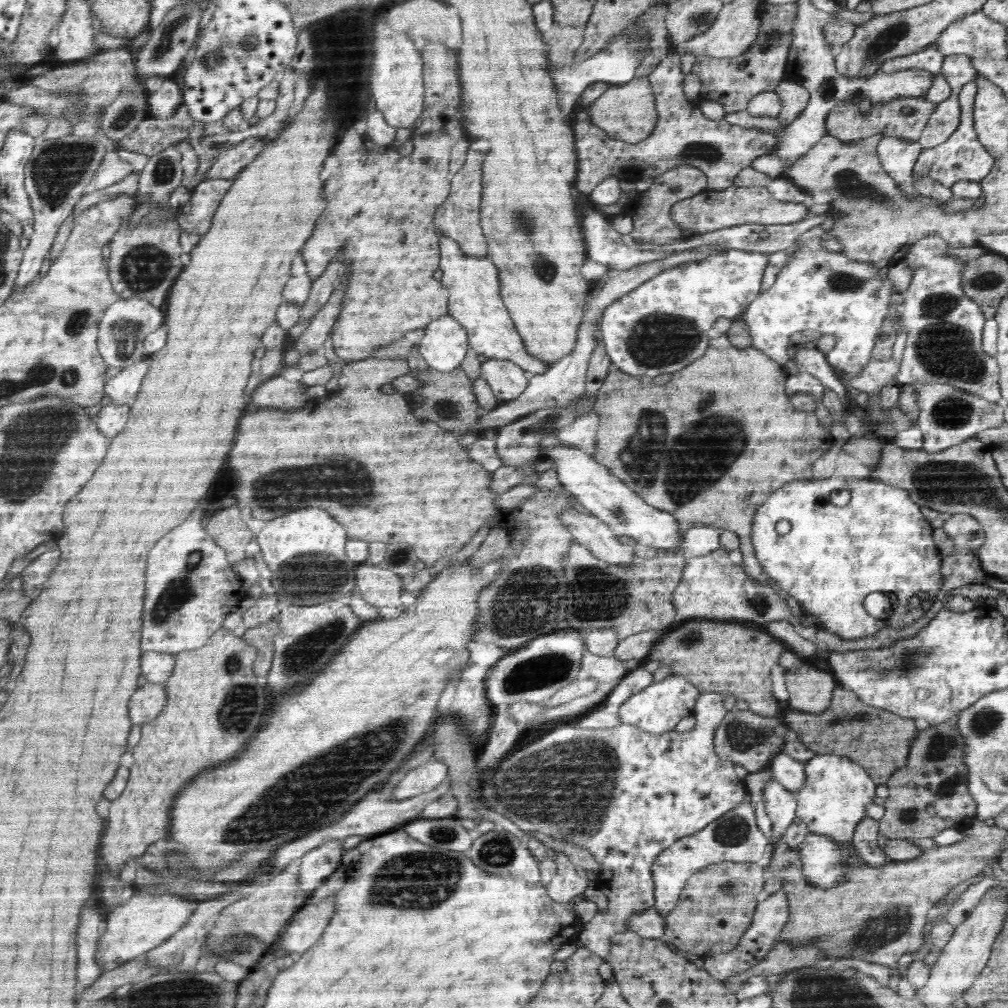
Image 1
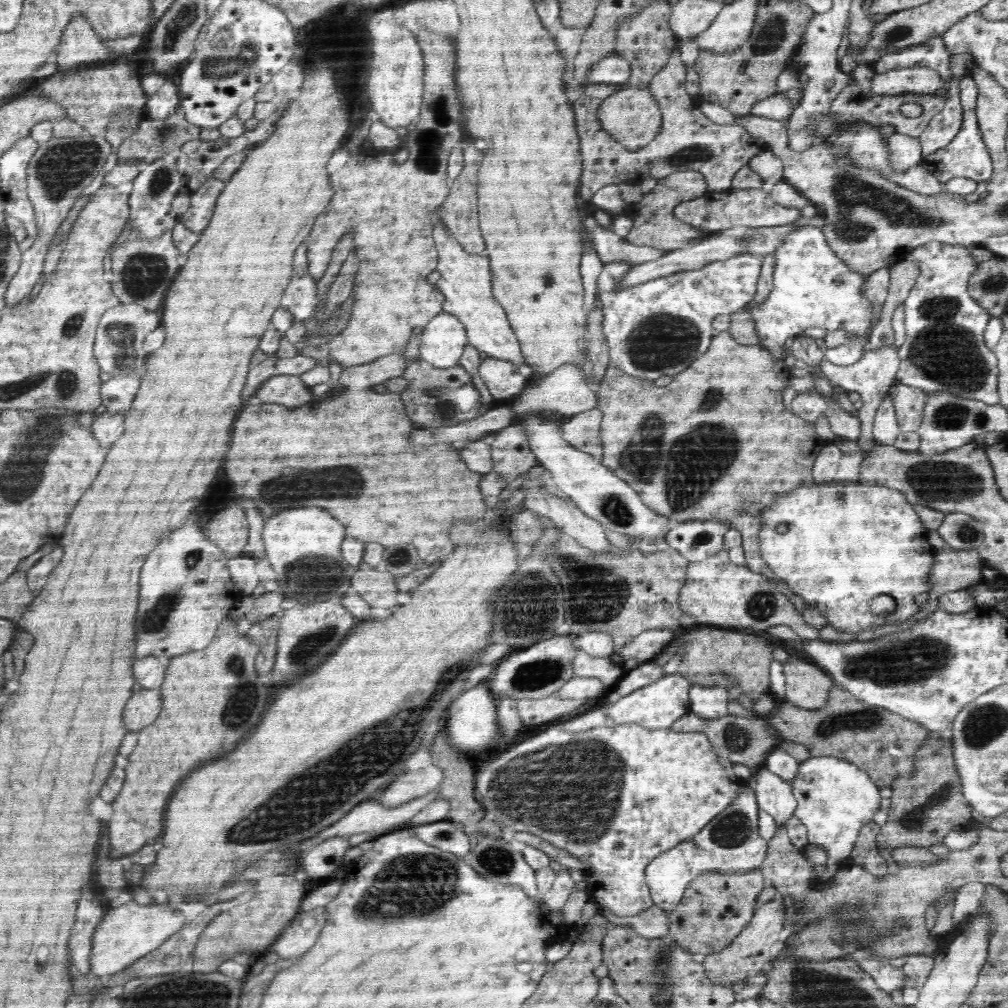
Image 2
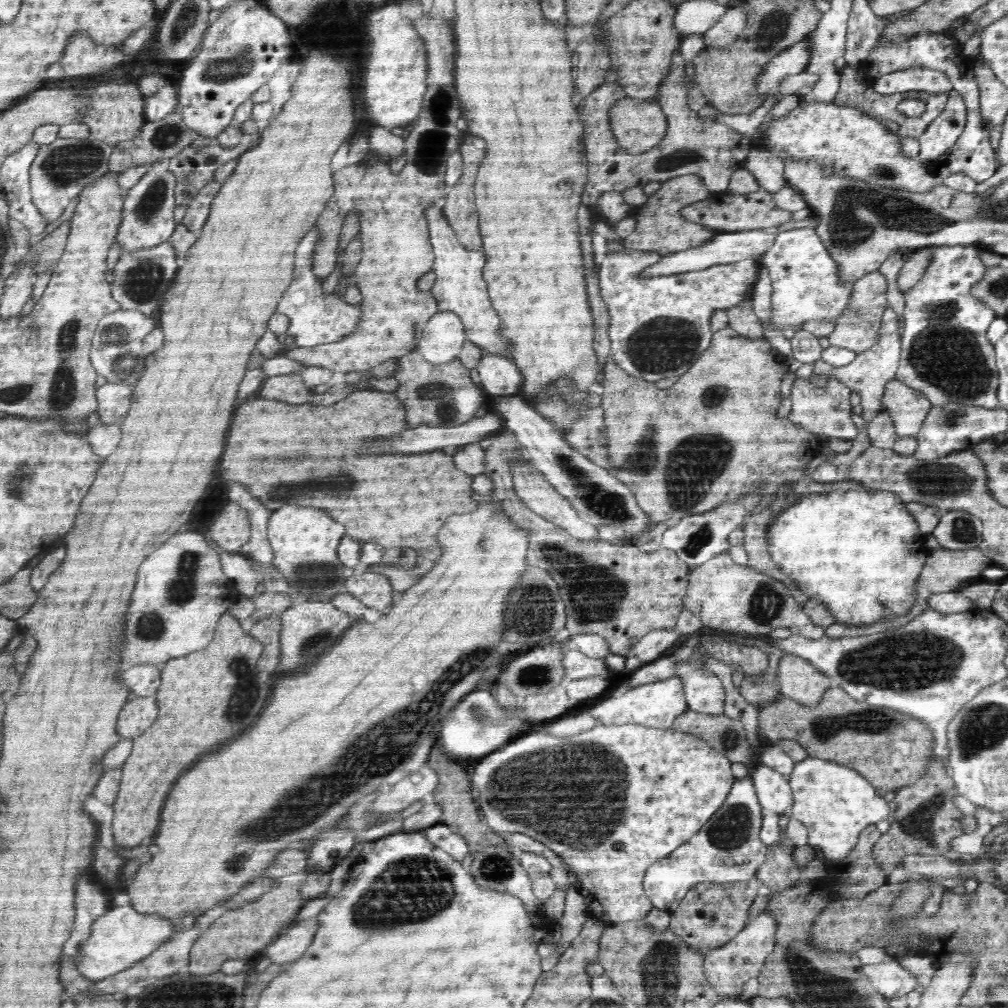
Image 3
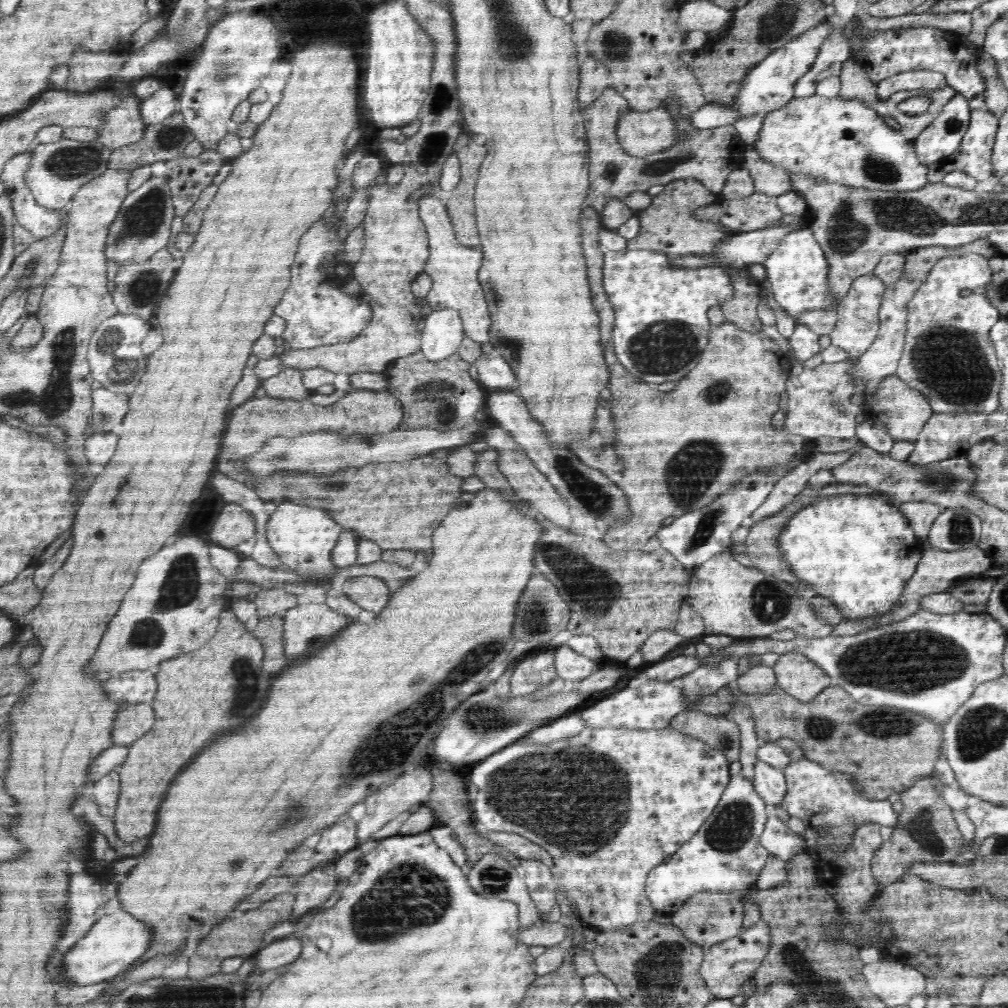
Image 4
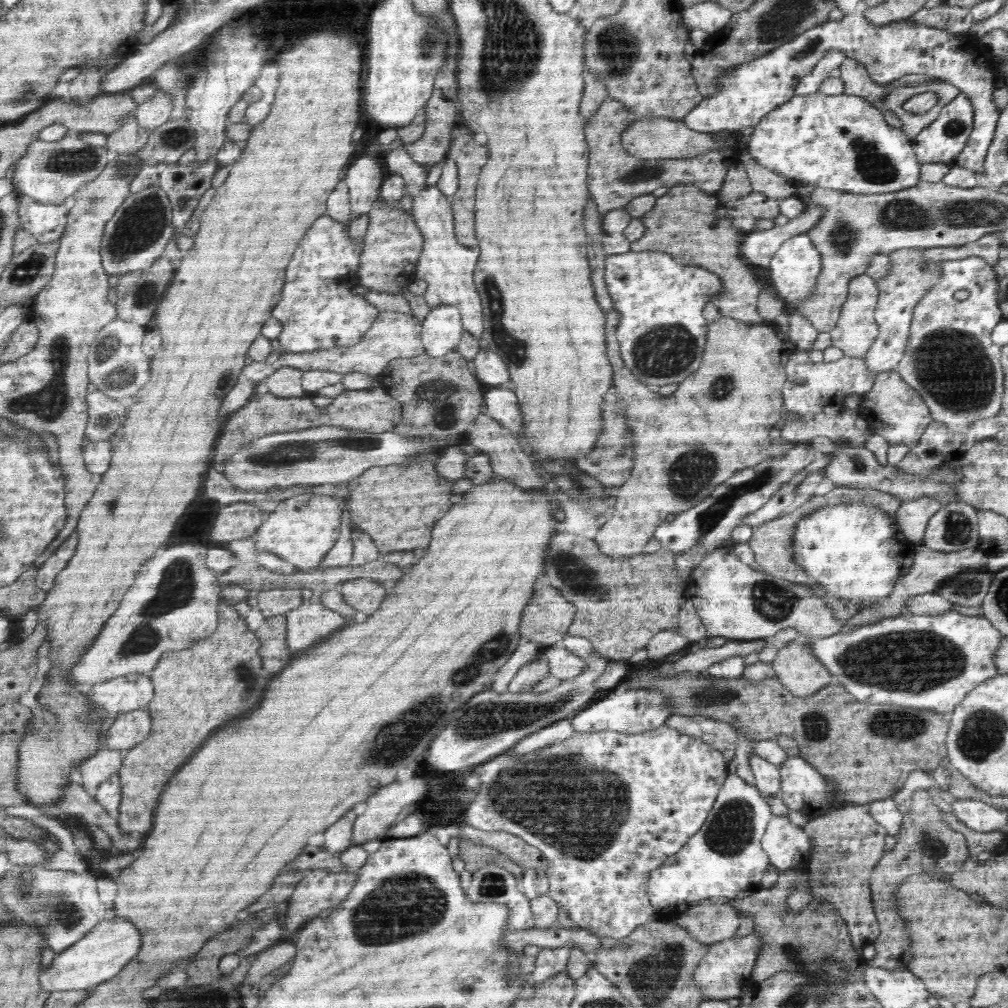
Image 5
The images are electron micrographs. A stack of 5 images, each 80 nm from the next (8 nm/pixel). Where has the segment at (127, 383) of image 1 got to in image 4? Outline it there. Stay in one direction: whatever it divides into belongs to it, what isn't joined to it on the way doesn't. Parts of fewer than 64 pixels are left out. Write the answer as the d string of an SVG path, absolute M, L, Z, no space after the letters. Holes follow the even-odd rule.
M106 388L94 389L91 394L92 414L90 428L92 432L110 432L124 420L124 414L128 412L128 396L126 394L112 394ZM108 418L108 422L104 422Z

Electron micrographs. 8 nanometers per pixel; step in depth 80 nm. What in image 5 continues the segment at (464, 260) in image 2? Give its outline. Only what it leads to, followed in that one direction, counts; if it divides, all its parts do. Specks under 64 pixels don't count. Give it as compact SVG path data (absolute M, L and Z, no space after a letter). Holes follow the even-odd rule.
M395 144L393 149L385 154L385 159L390 174L404 179L406 192L412 196L411 215L418 230L424 232L424 246L422 246L422 254L418 257L415 270L415 278L423 280L428 285L424 292L424 300L430 309L438 308L442 304L456 306L465 330L480 340L483 333L484 313L482 313L478 292L472 286L472 274L480 256L480 248L476 248L476 252L468 252L464 250L462 244L456 242L453 212L451 204L448 204L448 199L446 199L447 196L442 194L436 186L430 186L430 188L426 186L428 170L422 170L422 166L414 162L404 146Z

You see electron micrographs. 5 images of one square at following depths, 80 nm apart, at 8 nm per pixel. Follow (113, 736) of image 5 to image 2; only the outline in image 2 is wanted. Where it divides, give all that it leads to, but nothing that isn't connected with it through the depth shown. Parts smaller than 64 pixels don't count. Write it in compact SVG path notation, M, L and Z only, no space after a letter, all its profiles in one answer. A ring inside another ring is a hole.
M148 688L140 690L130 698L124 710L124 724L128 732L138 732L146 726L150 726L156 716L162 710L162 698L160 698L160 688Z

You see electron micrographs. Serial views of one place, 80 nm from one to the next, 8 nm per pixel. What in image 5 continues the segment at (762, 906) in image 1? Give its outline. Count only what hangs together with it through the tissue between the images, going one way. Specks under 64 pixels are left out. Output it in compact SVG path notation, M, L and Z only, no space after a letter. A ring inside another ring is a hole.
M757 932L745 937L732 937L709 945L706 956L700 960L693 972L694 984L702 989L704 998L727 1000L742 997L742 986L751 977L754 963L762 948L763 942Z

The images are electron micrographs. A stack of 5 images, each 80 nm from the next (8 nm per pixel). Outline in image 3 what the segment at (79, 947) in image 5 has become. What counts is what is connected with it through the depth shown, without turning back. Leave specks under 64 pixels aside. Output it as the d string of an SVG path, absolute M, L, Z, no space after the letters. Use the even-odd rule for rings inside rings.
M130 906L114 908L94 922L92 934L86 942L81 942L80 954L74 959L74 962L80 964L76 968L84 978L94 981L104 980L106 977L114 976L114 974L130 968L138 960L150 956L150 952L154 952L162 944L162 940L166 940L170 934L172 934L170 922L166 922L158 916L134 914L134 910Z

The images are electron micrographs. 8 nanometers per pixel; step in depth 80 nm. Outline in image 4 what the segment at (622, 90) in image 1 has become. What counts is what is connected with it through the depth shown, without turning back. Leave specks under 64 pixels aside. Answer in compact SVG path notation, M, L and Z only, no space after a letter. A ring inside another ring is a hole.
M664 108L648 112L628 109L618 118L616 134L621 147L636 157L664 152L678 142L676 123Z

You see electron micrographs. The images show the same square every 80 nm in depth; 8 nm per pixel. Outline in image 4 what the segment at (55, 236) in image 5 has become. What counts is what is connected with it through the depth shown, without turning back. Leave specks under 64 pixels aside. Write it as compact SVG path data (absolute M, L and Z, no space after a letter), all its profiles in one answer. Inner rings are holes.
M31 150L17 154L6 162L1 174L7 191L5 194L12 199L12 208L17 222L32 233L37 240L52 236L56 230L65 226L66 208L53 211L38 205L25 183L25 170L30 162Z

